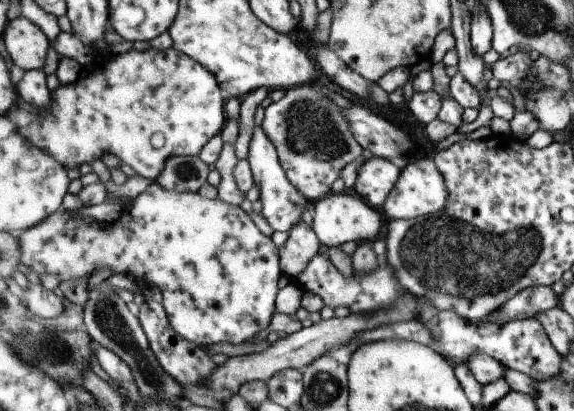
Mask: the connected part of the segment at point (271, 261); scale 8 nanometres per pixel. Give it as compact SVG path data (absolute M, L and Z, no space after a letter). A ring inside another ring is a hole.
M158 182L139 194L120 217L106 227L101 222L80 218L61 210L44 223L24 231L21 243L22 263L35 273L55 274L64 280L89 278L100 266L109 266L113 274L124 273L141 288L156 286L163 294L163 306L172 328L184 339L207 346L227 342L232 345L254 340L272 322L280 291L280 247L266 236L240 206L223 202L219 197L208 200L197 193L169 192Z

